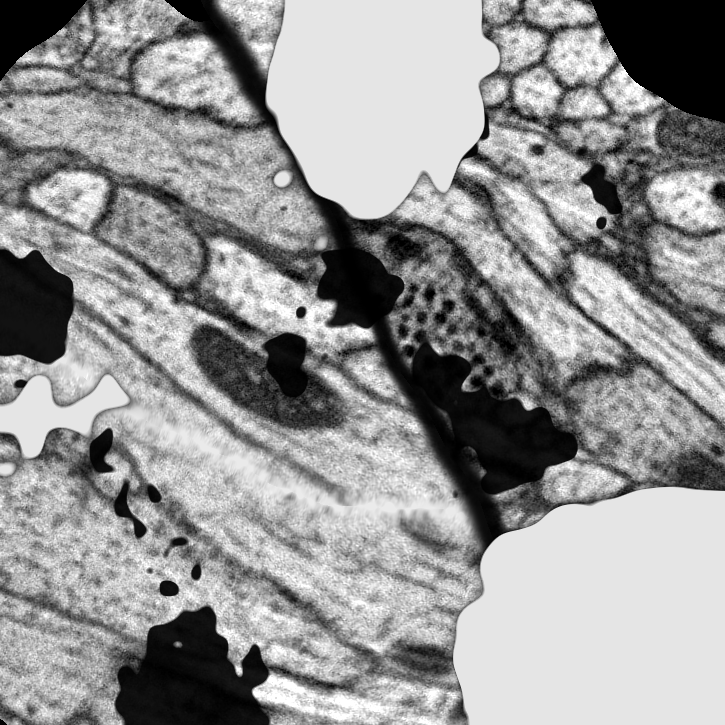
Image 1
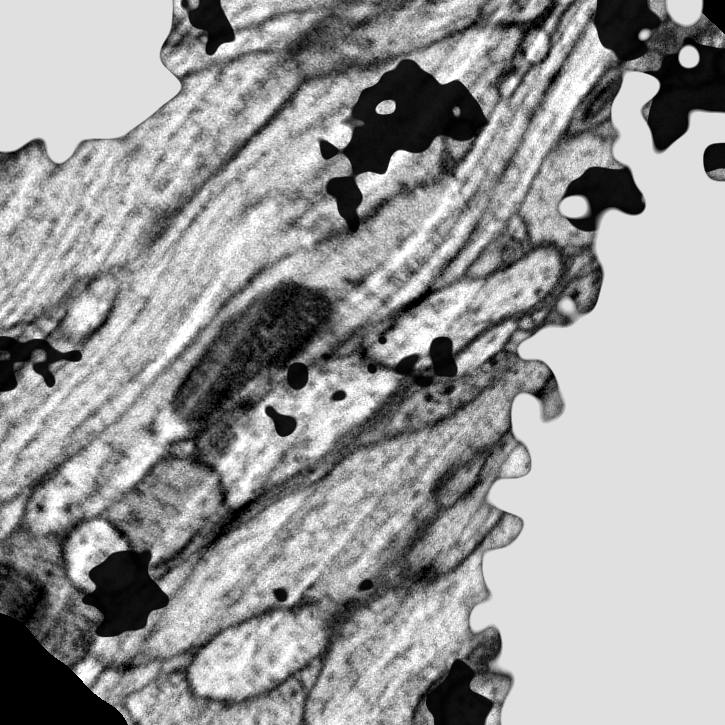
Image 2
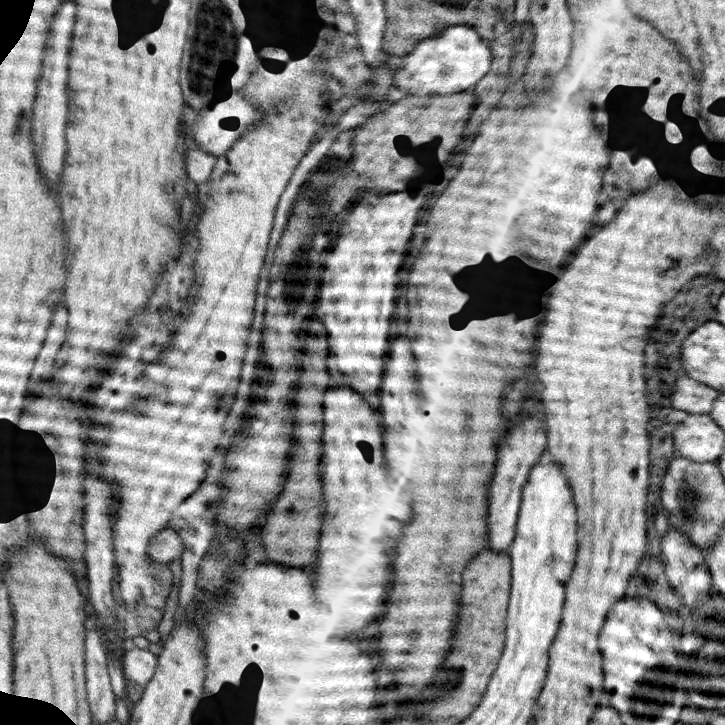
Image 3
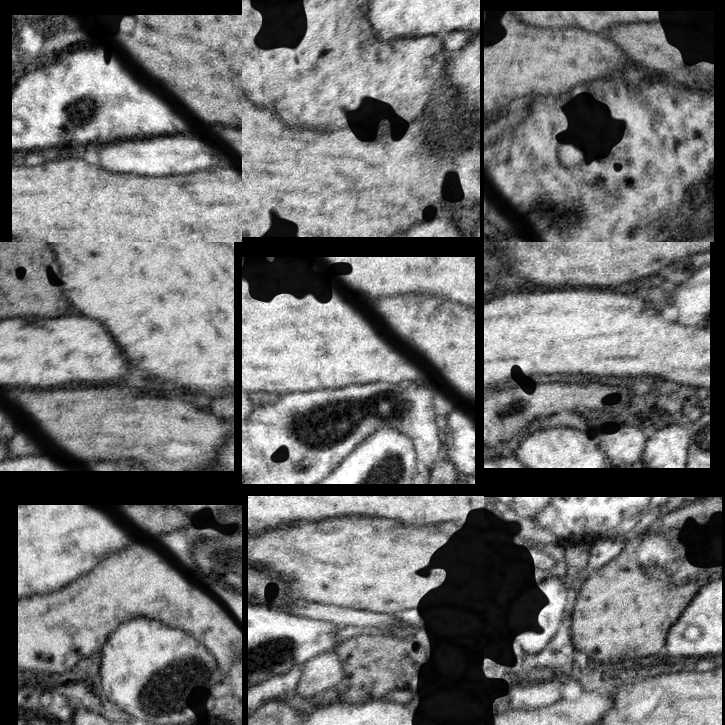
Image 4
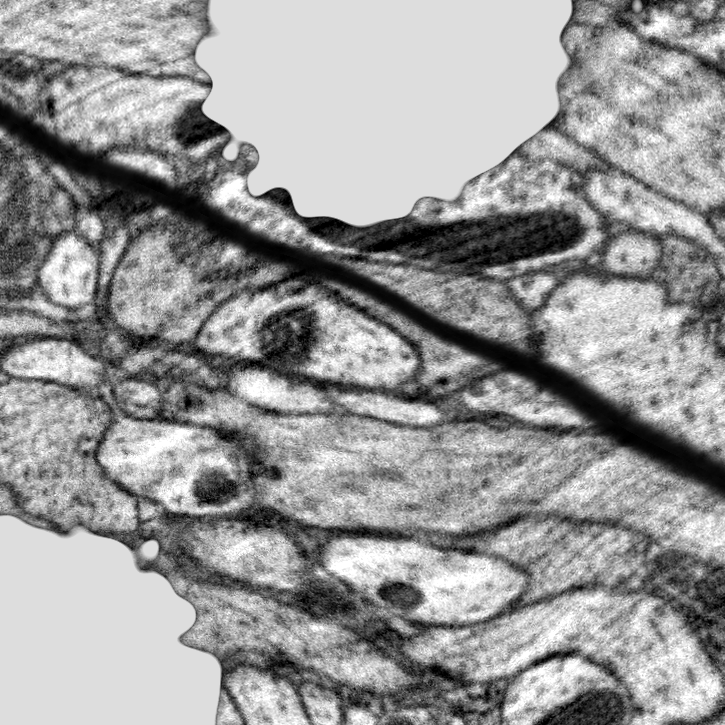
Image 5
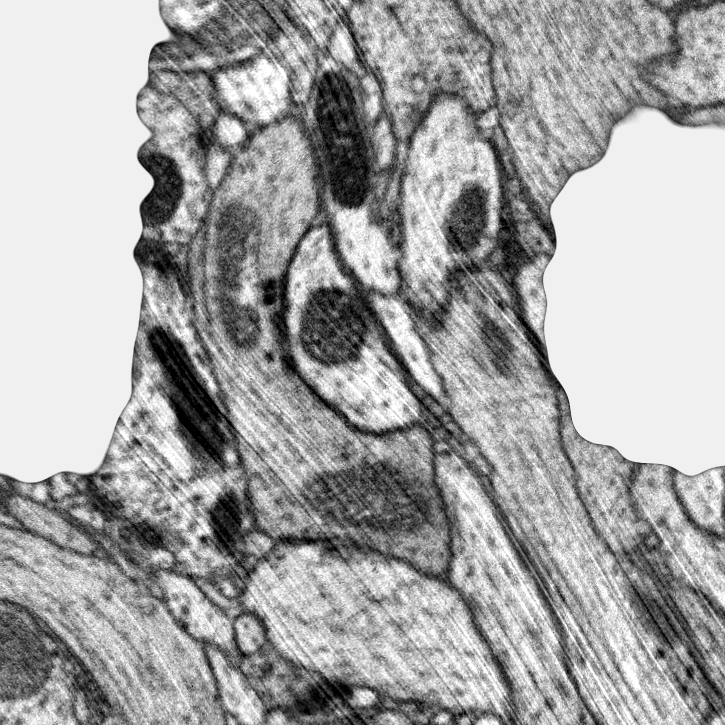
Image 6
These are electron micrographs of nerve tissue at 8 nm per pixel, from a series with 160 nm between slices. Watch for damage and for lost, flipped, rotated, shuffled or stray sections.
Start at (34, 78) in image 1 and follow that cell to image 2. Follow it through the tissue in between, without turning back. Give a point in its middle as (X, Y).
(110, 688)

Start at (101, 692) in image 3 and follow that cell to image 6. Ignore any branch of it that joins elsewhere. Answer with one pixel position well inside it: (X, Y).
(237, 699)

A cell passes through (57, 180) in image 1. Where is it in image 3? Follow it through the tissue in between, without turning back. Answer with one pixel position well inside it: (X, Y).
(450, 63)

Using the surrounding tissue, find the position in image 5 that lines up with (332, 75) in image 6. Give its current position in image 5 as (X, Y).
(84, 346)

